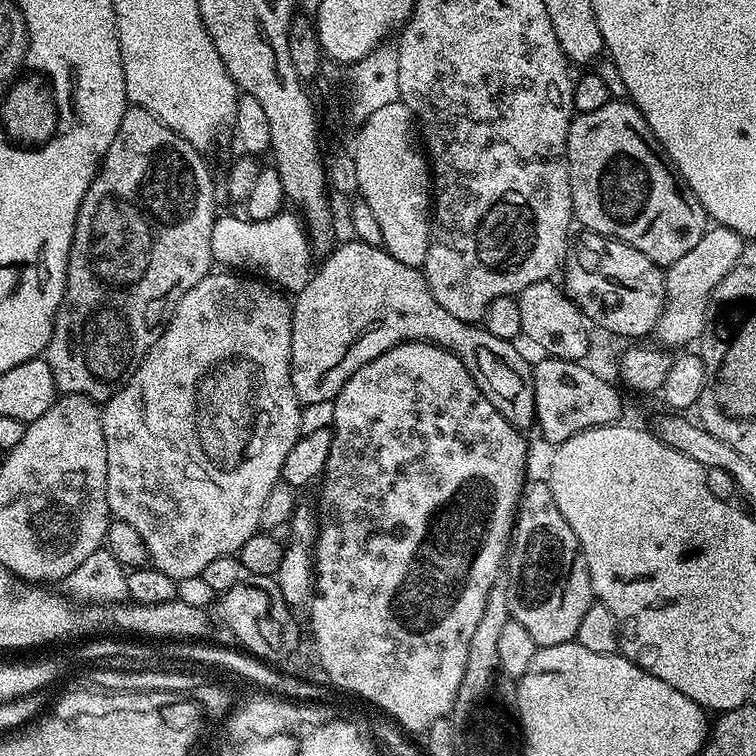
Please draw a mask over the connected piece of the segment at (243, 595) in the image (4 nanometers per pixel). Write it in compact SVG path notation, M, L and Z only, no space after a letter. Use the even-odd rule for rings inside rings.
M249 575L238 582L234 590L226 590L217 595L215 608L216 616L224 623L225 630L241 645L236 644L241 649L251 650L257 657L275 662L279 656L290 655L300 644L300 632L292 617L293 609L284 601L280 585L271 576Z

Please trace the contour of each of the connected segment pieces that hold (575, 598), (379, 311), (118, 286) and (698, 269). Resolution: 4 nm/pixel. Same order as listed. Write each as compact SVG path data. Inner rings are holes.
M540 478L531 484L532 481L522 492L514 533L510 541L510 553L506 560L508 615L514 622L518 622L518 626L524 627L529 632L537 648L571 644L575 641L578 625L582 623L586 610L590 610L590 606L594 603L590 574L578 538L574 530L570 530L570 522L562 518L562 510L558 510L558 502L554 502L554 494L547 479Z
M348 238L345 244L337 243L323 257L320 269L311 273L308 284L301 292L295 293L292 304L292 333L290 350L292 351L292 385L294 394L301 405L335 401L338 386L346 383L366 362L378 358L386 350L406 340L424 340L428 344L437 344L448 352L454 353L466 366L470 378L486 394L490 406L502 414L517 430L532 428L536 423L536 403L534 402L533 365L515 347L511 340L494 338L482 326L467 324L454 314L442 310L426 282L423 271L411 268L398 258L375 248L366 242Z
M129 106L122 114L122 122L118 122L118 134L114 134L114 142L110 142L110 150L106 150L96 177L90 182L86 194L82 198L82 206L78 210L78 218L72 235L72 245L68 255L68 277L64 283L64 300L56 311L56 323L52 326L52 337L48 340L46 359L54 374L54 382L61 393L73 396L82 394L91 400L103 402L119 390L125 380L129 380L138 370L138 366L146 358L150 346L158 342L158 338L168 325L179 302L204 276L213 271L214 261L210 250L210 234L218 215L216 209L216 184L212 181L212 172L203 160L201 149L196 148L186 138L179 136L174 130L166 127L150 110Z
M712 226L702 234L702 239L698 246L694 246L694 250L682 254L678 262L667 265L664 272L664 309L654 333L655 339L665 349L680 350L685 346L695 345L703 336L704 327L708 325L708 305L712 302L714 290L738 262L745 243L745 237L734 230Z

